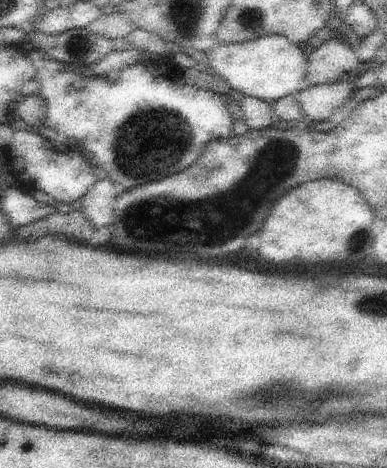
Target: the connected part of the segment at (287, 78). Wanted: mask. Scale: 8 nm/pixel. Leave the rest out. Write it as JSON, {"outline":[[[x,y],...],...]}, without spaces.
{"outline":[[[262,36],[242,44],[220,44],[216,50],[208,50],[206,62],[242,96],[258,98],[270,106],[286,96],[294,96],[312,86],[308,80],[308,58],[302,54],[302,46],[292,44],[284,36]]]}

